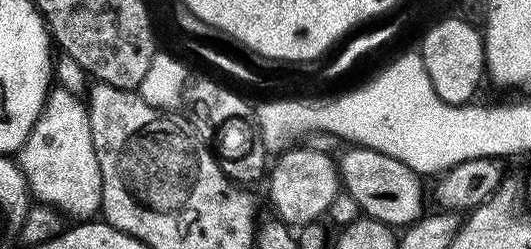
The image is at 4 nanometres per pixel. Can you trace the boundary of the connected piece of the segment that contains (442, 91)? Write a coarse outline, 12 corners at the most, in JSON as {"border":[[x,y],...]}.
{"border":[[468,19],[422,41],[425,67],[449,105],[486,75],[484,41]]}

